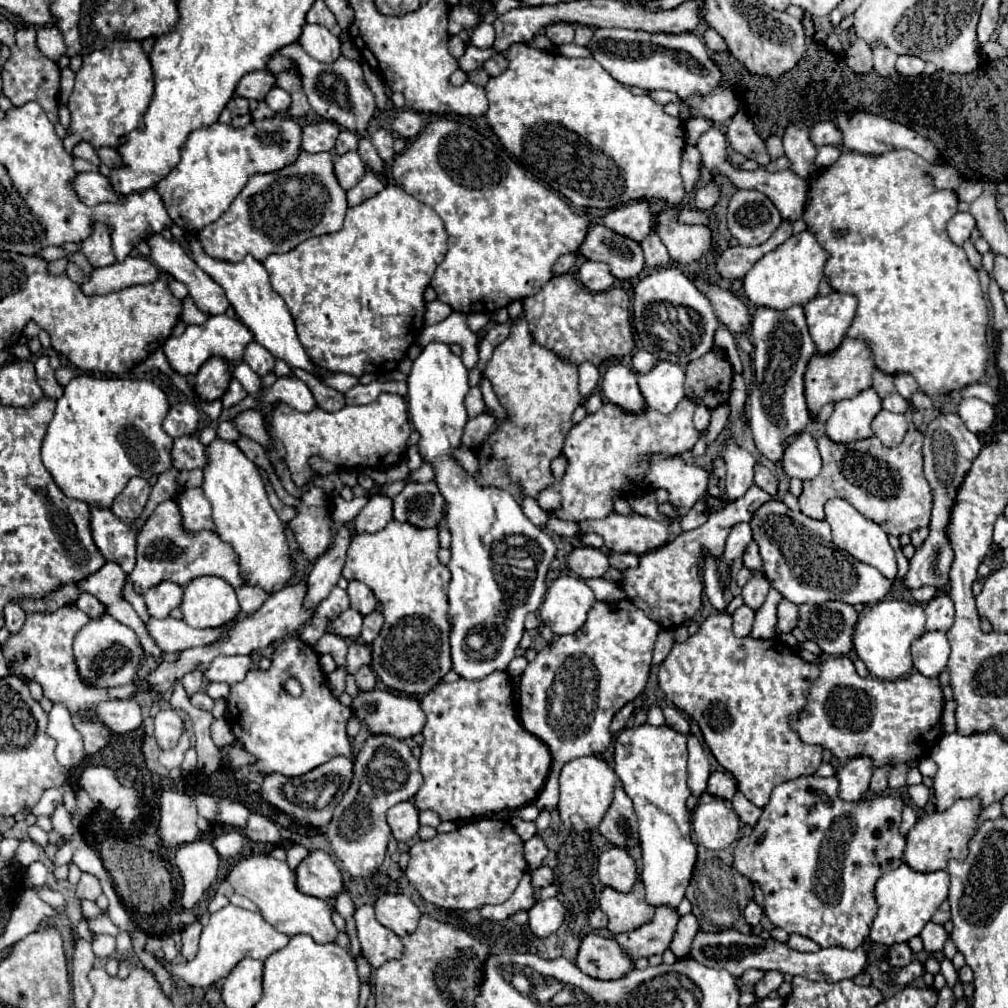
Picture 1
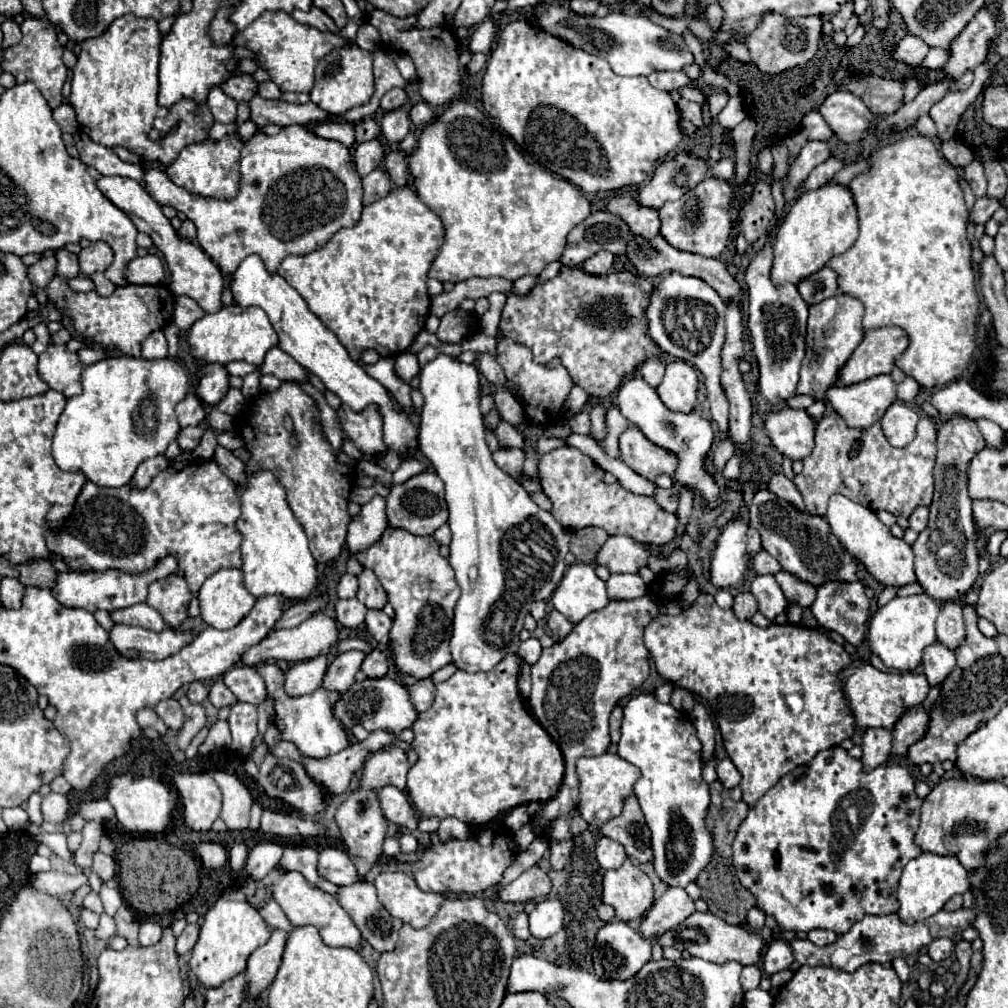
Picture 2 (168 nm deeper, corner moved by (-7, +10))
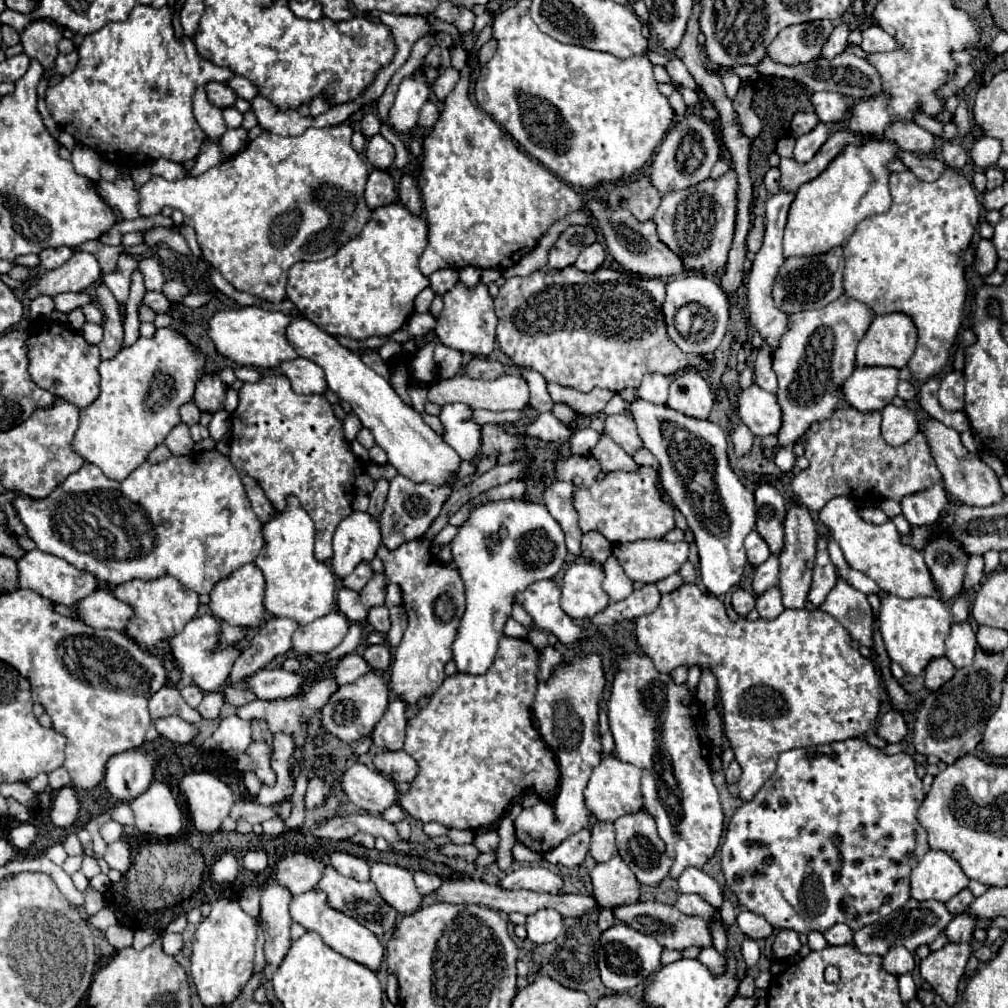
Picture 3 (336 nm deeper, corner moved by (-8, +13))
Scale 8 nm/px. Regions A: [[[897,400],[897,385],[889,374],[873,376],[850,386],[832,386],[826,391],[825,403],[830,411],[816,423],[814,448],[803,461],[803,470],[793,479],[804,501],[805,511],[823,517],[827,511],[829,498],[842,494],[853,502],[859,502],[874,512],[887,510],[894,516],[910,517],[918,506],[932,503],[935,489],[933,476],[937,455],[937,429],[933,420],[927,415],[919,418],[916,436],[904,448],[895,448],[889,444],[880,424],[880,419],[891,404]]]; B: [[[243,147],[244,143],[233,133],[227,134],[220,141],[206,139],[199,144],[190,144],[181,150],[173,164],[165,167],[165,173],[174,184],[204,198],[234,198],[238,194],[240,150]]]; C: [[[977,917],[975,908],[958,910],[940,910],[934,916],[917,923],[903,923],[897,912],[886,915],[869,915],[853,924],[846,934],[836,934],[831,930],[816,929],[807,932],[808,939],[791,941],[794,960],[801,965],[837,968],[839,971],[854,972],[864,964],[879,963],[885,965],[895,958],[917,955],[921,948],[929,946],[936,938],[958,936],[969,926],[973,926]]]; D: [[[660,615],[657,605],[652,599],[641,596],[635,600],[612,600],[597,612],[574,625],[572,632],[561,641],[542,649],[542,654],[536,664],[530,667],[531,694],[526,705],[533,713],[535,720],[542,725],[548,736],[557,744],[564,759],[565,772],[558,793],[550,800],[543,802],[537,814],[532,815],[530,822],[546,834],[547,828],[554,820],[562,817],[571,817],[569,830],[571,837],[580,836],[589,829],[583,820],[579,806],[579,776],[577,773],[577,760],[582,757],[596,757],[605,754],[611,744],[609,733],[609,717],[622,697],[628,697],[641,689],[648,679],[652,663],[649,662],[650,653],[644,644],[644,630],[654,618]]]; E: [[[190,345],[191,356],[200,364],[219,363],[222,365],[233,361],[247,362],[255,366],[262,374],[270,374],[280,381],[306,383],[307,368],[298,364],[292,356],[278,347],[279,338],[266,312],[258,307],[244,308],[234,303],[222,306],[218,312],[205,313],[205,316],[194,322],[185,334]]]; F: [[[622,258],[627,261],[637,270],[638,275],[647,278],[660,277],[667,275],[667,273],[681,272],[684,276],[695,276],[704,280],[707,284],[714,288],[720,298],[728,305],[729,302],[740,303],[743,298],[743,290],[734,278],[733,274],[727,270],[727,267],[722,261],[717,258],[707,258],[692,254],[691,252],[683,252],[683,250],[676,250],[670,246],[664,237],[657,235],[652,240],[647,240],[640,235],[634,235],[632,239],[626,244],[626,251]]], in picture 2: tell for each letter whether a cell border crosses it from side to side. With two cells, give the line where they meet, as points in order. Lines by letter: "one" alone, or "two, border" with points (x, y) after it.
A: two, border (830, 410), (834, 410), (850, 427), (863, 428), (876, 422), (879, 423)
B: one
C: two, border (839, 935), (833, 942), (822, 946), (807, 939)
D: one
E: two, border (277, 347), (272, 347), (265, 354), (264, 361), (259, 366), (259, 369)
F: one

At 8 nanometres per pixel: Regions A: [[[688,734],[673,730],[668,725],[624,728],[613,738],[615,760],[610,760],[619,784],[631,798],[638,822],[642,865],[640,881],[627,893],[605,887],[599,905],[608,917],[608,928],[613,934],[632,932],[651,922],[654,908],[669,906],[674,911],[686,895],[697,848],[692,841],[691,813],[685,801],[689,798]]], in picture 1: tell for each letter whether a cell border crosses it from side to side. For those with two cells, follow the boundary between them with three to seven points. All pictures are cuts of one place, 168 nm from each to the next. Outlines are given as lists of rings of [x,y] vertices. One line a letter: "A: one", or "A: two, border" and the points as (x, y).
A: two, border (639, 881), (643, 884), (645, 901), (653, 909)

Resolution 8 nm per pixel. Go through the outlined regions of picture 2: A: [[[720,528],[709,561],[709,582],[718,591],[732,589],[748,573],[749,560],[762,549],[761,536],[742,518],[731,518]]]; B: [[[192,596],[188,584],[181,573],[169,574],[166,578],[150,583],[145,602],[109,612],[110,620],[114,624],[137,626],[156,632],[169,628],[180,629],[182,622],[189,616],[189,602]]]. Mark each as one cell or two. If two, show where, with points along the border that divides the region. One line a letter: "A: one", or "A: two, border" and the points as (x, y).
A: two, border (749, 527), (746, 533), (746, 554), (750, 559)
B: two, border (144, 602), (158, 614), (169, 627)

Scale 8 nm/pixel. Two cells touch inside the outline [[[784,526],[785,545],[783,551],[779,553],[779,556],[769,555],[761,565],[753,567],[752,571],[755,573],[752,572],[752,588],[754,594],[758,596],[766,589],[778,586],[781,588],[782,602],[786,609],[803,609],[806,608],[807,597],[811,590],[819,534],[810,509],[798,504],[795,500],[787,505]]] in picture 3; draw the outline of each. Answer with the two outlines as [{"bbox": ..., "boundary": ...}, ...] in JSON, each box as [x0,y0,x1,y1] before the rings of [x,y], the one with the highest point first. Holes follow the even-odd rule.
[{"bbox":[779,500,819,609],"boundary":[[[793,500],[786,508],[785,545],[779,553],[780,582],[782,602],[786,609],[806,608],[807,597],[811,590],[812,576],[816,559],[816,545],[819,534],[810,509]]]},{"bbox":[752,554,780,596],"boundary":[[[775,554],[769,555],[766,561],[753,567],[752,571],[755,571],[755,573],[752,572],[752,588],[756,596],[766,589],[778,586],[780,582],[779,556]]]}]

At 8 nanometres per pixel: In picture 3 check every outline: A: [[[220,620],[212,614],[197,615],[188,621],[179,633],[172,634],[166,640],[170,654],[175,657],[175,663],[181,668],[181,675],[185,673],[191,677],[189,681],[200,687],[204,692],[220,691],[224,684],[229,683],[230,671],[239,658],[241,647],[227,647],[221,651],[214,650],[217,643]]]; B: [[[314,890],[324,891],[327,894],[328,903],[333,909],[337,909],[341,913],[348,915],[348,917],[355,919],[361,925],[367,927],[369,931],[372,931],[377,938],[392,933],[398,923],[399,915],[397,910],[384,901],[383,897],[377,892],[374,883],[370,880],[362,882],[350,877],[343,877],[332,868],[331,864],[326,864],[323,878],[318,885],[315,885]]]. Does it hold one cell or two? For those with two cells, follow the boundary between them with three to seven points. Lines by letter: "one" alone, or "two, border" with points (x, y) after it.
A: one
B: one

